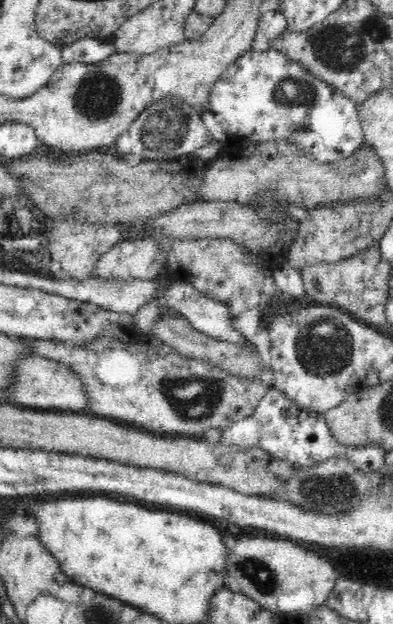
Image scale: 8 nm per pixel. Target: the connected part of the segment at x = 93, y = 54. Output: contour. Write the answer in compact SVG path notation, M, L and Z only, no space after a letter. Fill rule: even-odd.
M82 38L62 47L62 62L67 64L101 62L115 52L112 39Z

